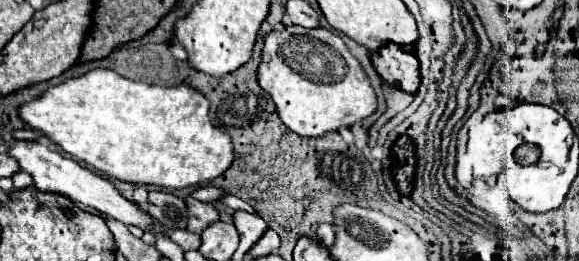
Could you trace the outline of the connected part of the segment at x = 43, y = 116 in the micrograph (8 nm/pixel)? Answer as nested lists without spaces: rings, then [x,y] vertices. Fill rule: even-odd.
[[[91,69],[85,75],[67,79],[59,85],[49,87],[43,95],[17,107],[19,119],[23,119],[35,131],[47,135],[55,145],[73,155],[75,161],[83,161],[103,175],[131,181],[139,185],[159,185],[183,189],[197,185],[201,181],[211,181],[219,177],[233,161],[233,147],[227,133],[213,127],[209,121],[209,101],[189,89],[179,87],[159,87],[141,81],[131,81],[109,69]]]

